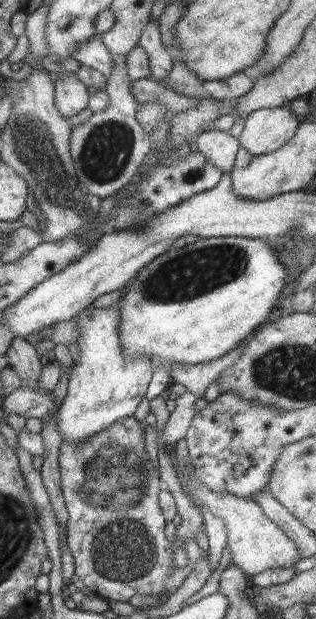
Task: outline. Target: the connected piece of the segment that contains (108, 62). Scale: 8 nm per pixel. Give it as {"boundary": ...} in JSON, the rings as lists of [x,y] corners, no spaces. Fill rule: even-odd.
{"boundary":[[[99,35],[89,37],[83,43],[77,43],[80,47],[70,56],[72,59],[77,60],[79,64],[90,67],[95,71],[99,71],[104,77],[109,75],[114,70],[114,63],[110,53],[105,49],[104,44],[101,43]]]}

